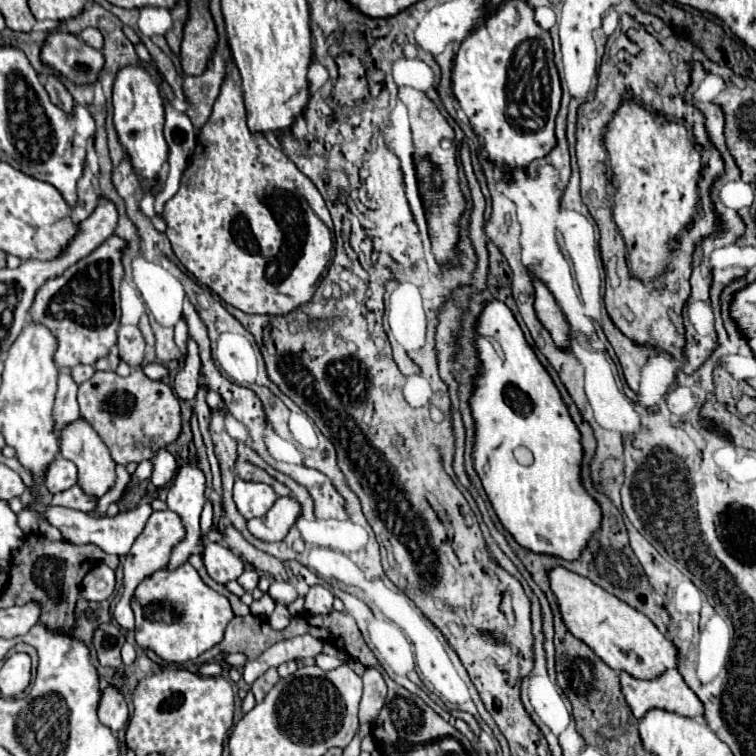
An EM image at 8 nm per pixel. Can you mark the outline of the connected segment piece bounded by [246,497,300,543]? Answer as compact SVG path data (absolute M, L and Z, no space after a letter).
M278 497L264 517L248 519L246 525L256 539L276 543L286 537L288 529L294 525L298 515L300 515L300 505L294 499Z

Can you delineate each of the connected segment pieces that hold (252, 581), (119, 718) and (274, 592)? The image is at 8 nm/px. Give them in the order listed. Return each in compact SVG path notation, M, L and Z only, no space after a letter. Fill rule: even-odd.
M246 569L240 577L238 577L238 583L248 591L252 593L256 587L258 587L258 573L254 569Z
M116 687L104 689L102 699L100 699L100 707L98 707L98 719L102 725L112 729L112 733L118 733L126 725L128 705Z
M272 581L268 595L274 599L274 603L282 603L282 605L290 605L298 597L296 589L288 581Z

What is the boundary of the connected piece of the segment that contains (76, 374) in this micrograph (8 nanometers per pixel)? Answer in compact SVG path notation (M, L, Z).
M76 365L76 367L70 369L70 375L72 375L72 379L80 385L80 383L88 381L88 379L94 375L94 367L92 367L92 365Z

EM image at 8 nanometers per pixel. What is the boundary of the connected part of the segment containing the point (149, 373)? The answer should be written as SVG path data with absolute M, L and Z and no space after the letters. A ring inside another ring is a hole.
M158 363L144 365L144 367L142 367L142 371L144 371L144 375L146 375L146 377L150 377L150 379L154 379L154 381L160 381L160 379L164 379L164 377L168 375L168 369L166 369L166 367L162 367L162 365L158 365Z

